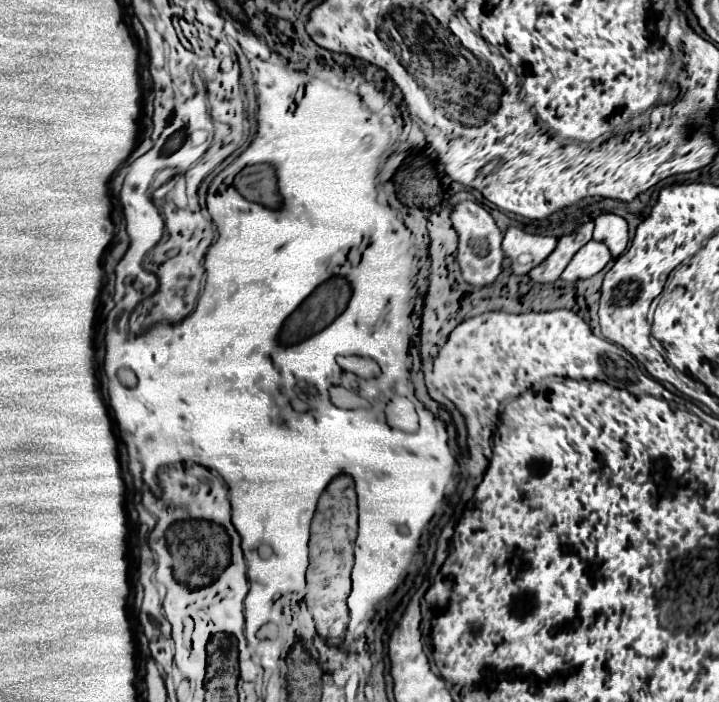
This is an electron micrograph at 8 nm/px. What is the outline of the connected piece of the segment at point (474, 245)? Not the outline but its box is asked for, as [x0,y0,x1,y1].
[452,201,504,287]

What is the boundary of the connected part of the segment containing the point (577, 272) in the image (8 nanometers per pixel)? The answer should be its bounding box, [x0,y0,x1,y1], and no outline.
[562,241,612,283]

